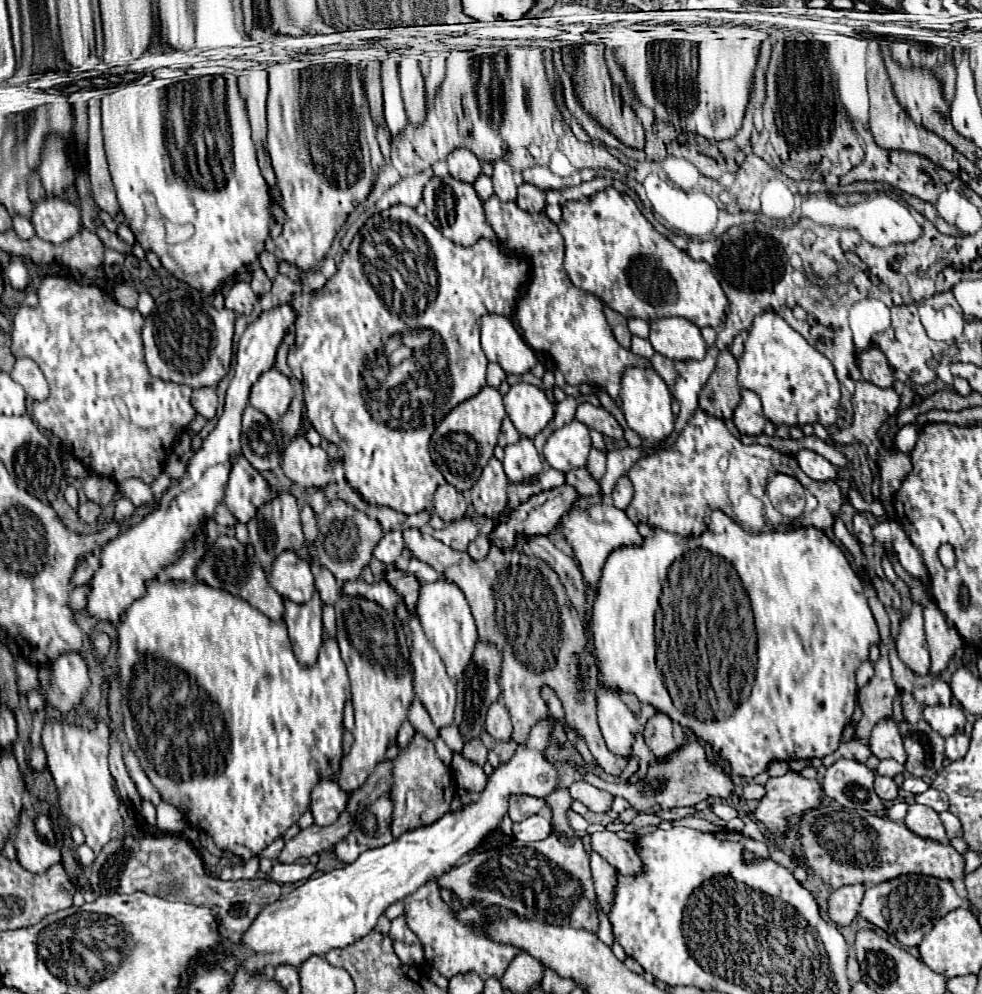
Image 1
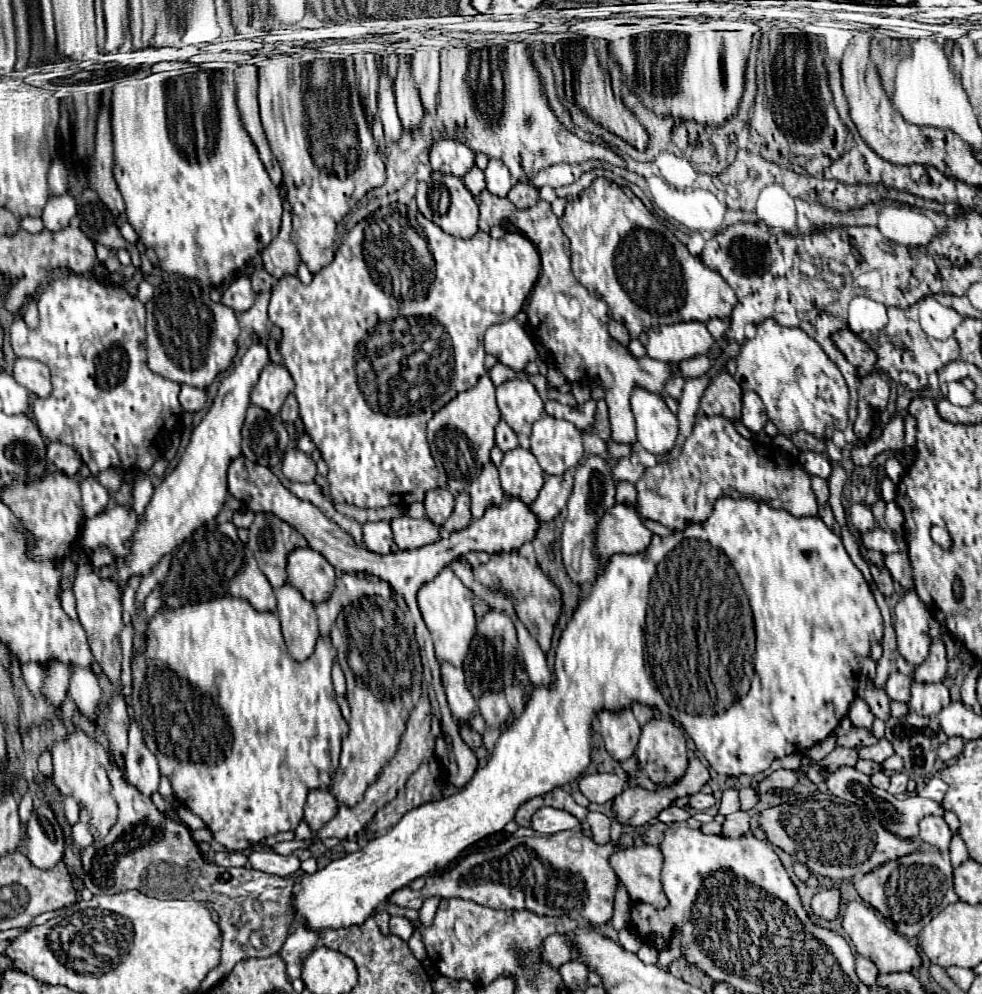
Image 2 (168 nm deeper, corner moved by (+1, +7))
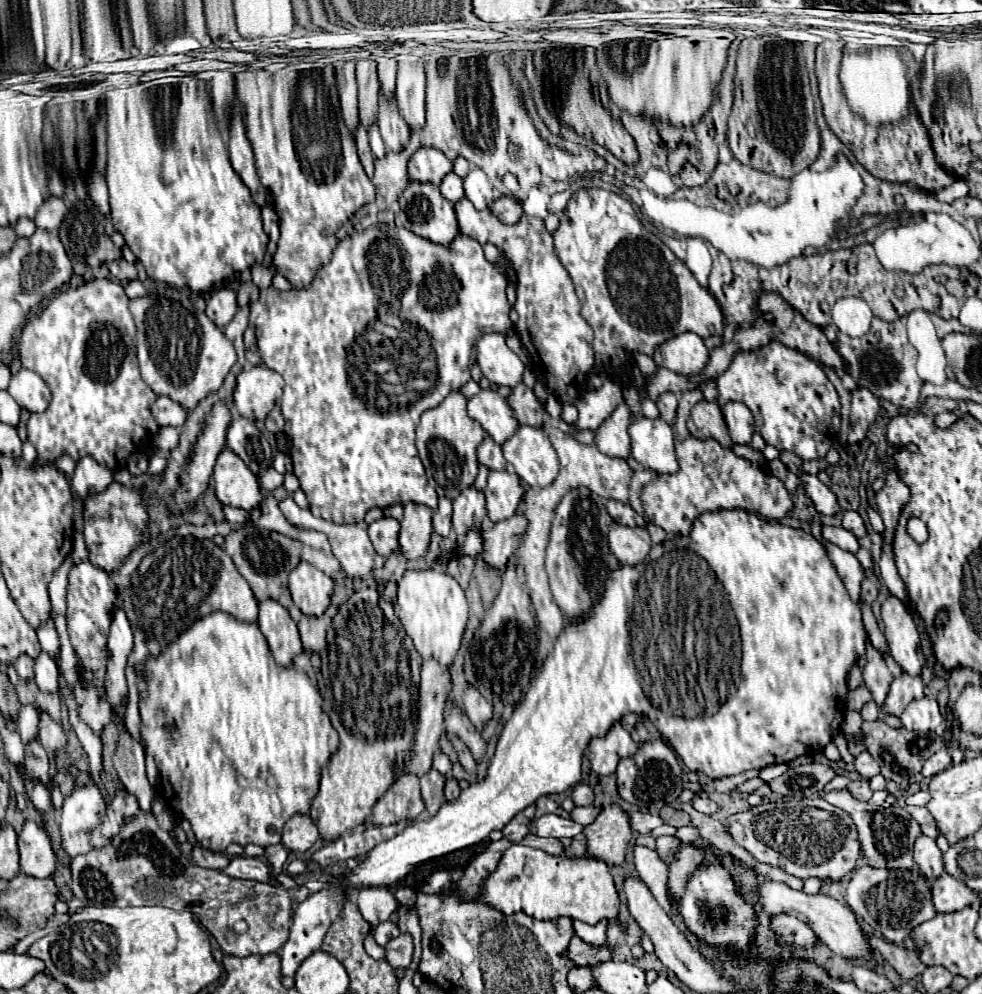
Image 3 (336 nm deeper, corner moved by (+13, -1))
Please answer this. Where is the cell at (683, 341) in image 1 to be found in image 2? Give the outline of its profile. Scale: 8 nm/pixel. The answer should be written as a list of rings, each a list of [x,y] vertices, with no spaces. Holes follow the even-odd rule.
[[[676,322],[648,330],[646,353],[662,362],[682,362],[708,354],[714,346],[704,322]]]

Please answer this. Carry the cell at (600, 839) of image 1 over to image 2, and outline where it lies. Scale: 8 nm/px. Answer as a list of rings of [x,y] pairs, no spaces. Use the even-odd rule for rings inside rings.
[[[616,844],[616,852],[610,856],[610,866],[626,886],[632,900],[656,904],[656,908],[662,908],[668,902],[660,888],[662,854],[658,846],[644,844],[640,848],[626,848]]]

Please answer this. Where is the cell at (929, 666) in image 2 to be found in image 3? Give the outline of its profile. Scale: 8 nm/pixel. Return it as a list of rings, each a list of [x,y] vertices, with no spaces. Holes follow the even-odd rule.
[[[902,674],[900,678],[894,678],[888,690],[888,696],[882,704],[882,712],[884,714],[894,714],[900,716],[902,710],[914,700],[914,698],[922,698],[924,696],[924,682],[920,676],[910,676],[910,674]]]

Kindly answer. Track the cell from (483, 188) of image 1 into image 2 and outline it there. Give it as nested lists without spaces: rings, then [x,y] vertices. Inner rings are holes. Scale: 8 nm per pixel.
[[[474,166],[464,178],[464,184],[466,184],[466,188],[474,194],[474,196],[478,196],[484,188],[486,188],[486,180],[484,180],[484,172],[478,168],[478,166]]]

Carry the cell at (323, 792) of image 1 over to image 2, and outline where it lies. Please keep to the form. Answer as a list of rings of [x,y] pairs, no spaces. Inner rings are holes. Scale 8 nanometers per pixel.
[[[312,790],[308,794],[308,802],[304,806],[304,818],[310,826],[310,830],[314,832],[316,828],[324,826],[326,822],[330,822],[334,818],[338,810],[338,802],[336,798],[328,792],[328,790]]]

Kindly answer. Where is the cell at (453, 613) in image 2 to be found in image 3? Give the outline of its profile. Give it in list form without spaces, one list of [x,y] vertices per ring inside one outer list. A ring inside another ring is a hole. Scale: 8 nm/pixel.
[[[406,570],[398,582],[398,616],[422,658],[432,656],[440,664],[450,666],[458,654],[460,640],[468,620],[468,604],[460,584],[444,572]]]

